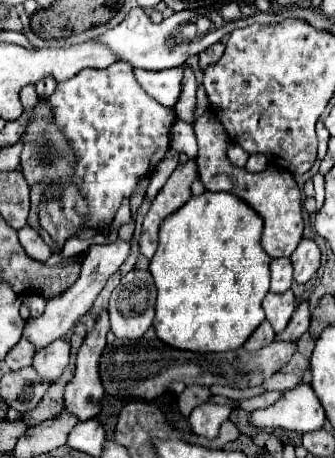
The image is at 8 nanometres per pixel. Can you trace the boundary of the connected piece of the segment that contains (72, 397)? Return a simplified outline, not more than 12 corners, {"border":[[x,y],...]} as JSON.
{"border":[[109,311],[79,347],[65,407],[79,421],[101,411],[105,391],[97,363],[109,333]]}

